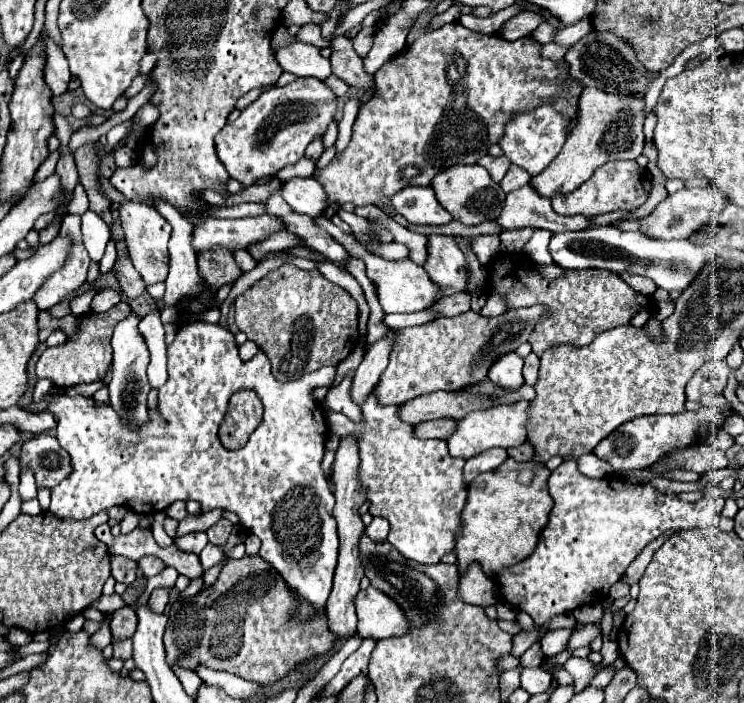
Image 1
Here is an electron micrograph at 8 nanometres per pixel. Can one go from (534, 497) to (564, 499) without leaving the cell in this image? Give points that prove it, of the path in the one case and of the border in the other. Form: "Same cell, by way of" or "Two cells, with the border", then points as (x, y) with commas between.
Two cells, with the border (502, 570), (515, 566), (535, 551), (542, 528), (546, 527), (549, 515), (554, 507), (554, 501), (551, 495), (549, 495), (547, 485), (552, 472)

